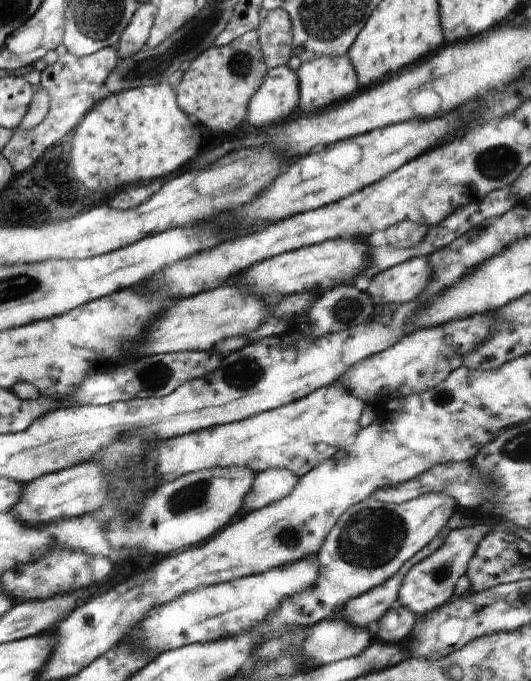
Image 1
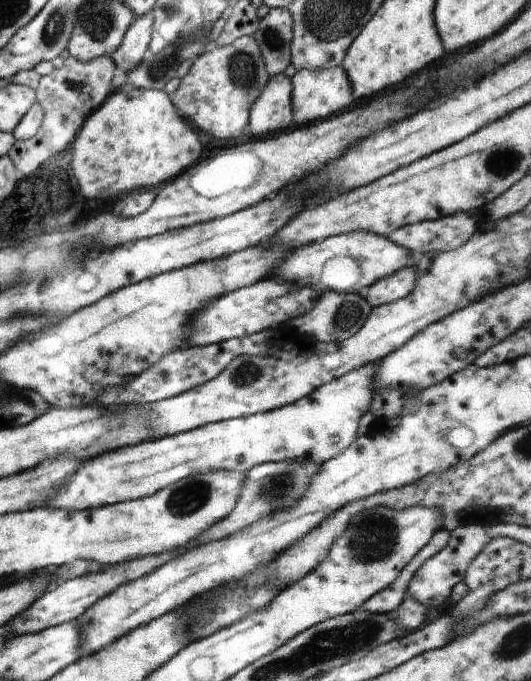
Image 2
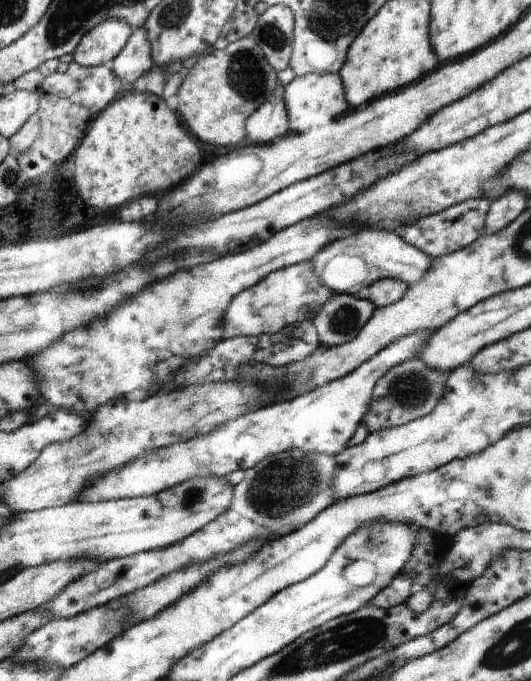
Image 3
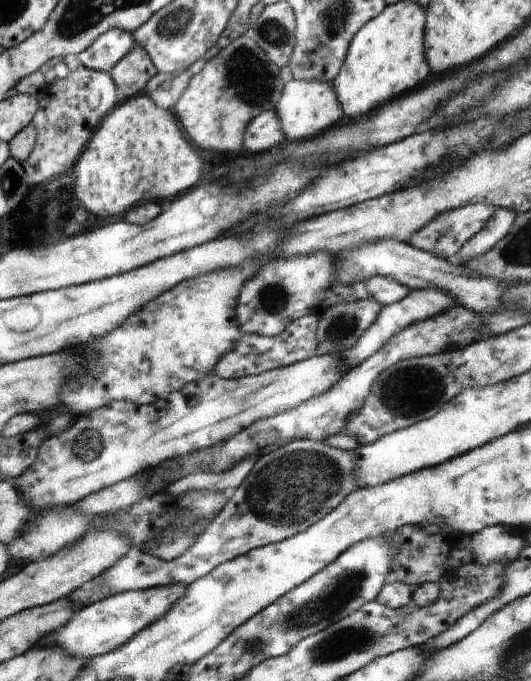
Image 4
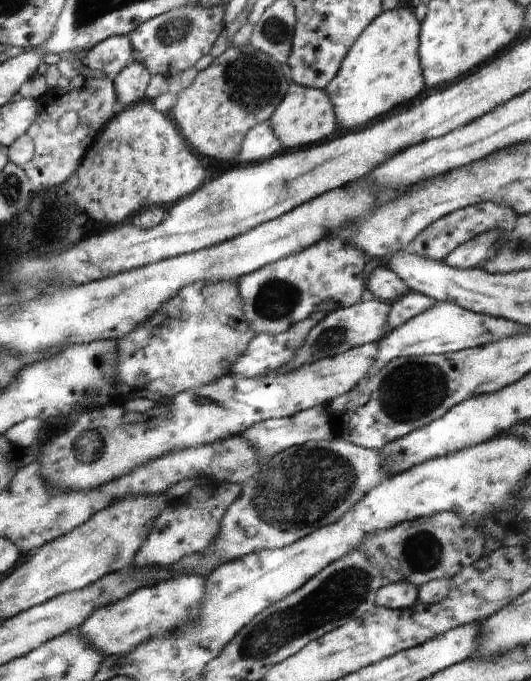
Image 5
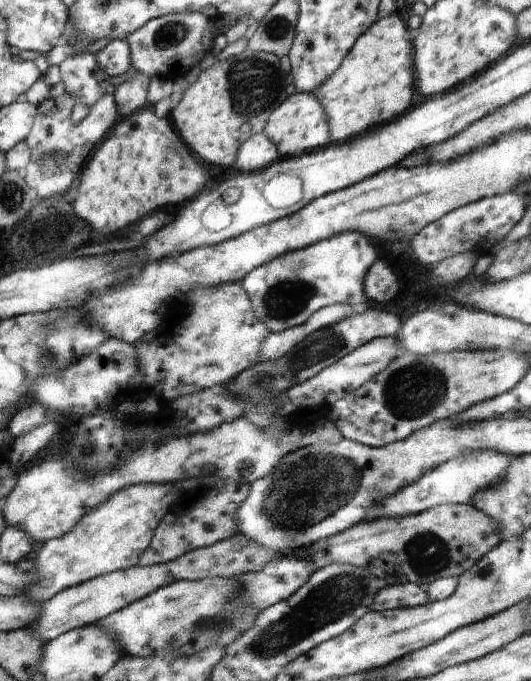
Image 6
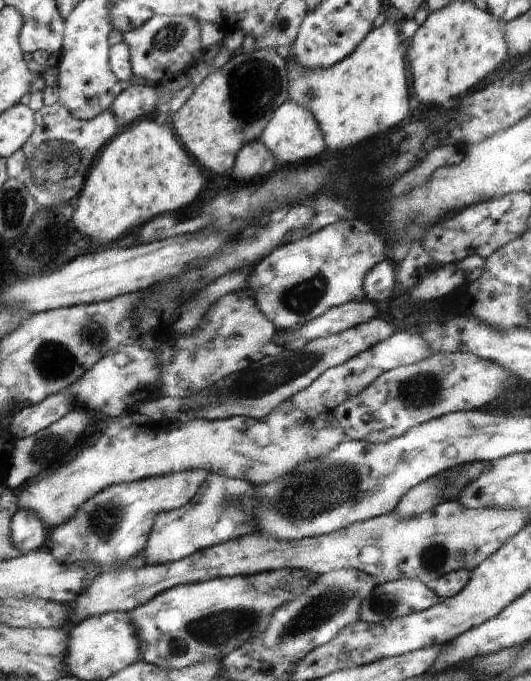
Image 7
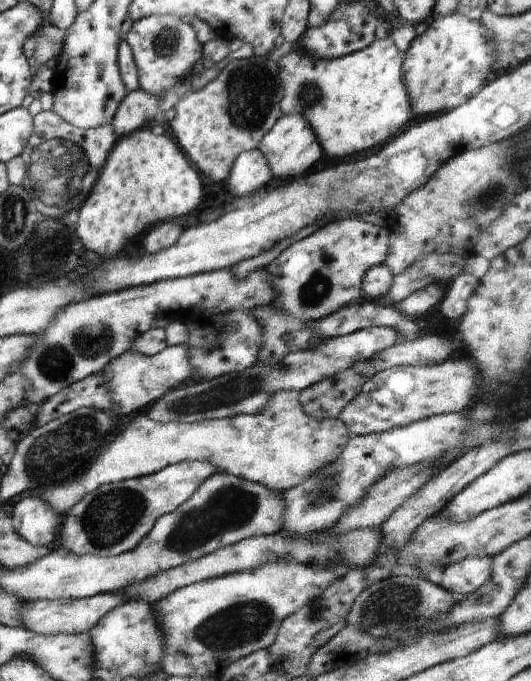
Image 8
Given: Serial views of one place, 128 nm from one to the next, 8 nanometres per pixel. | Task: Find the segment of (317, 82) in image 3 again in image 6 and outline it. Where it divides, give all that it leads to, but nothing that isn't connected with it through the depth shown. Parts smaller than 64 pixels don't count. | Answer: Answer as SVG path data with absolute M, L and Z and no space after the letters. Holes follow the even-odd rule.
M292 93L272 114L263 128L264 136L272 140L282 158L290 158L328 146L330 127L326 112L314 93Z

